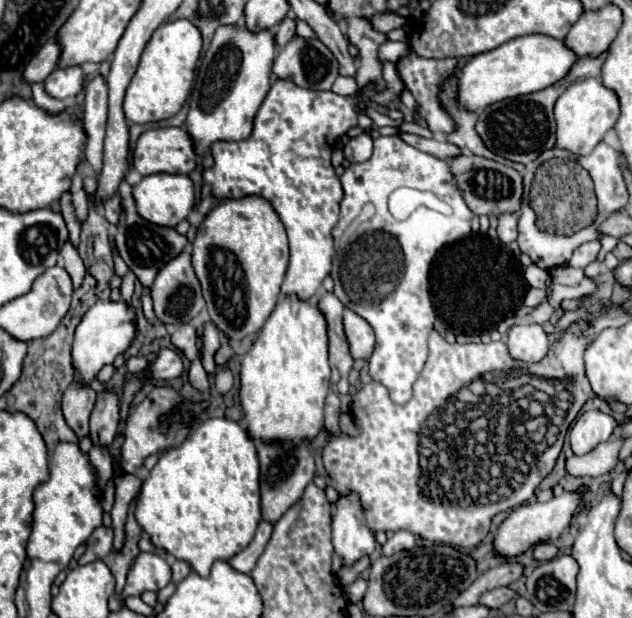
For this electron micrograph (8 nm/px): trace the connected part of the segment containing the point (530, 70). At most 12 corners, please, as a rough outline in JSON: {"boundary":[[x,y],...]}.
{"boundary":[[516,37],[466,61],[456,101],[474,113],[560,81],[562,41]]}

